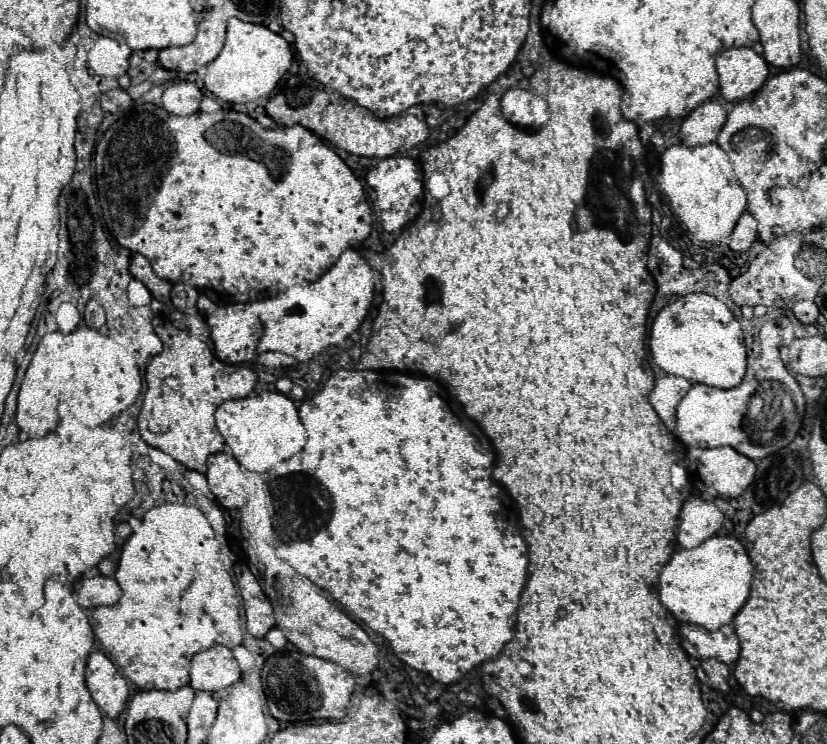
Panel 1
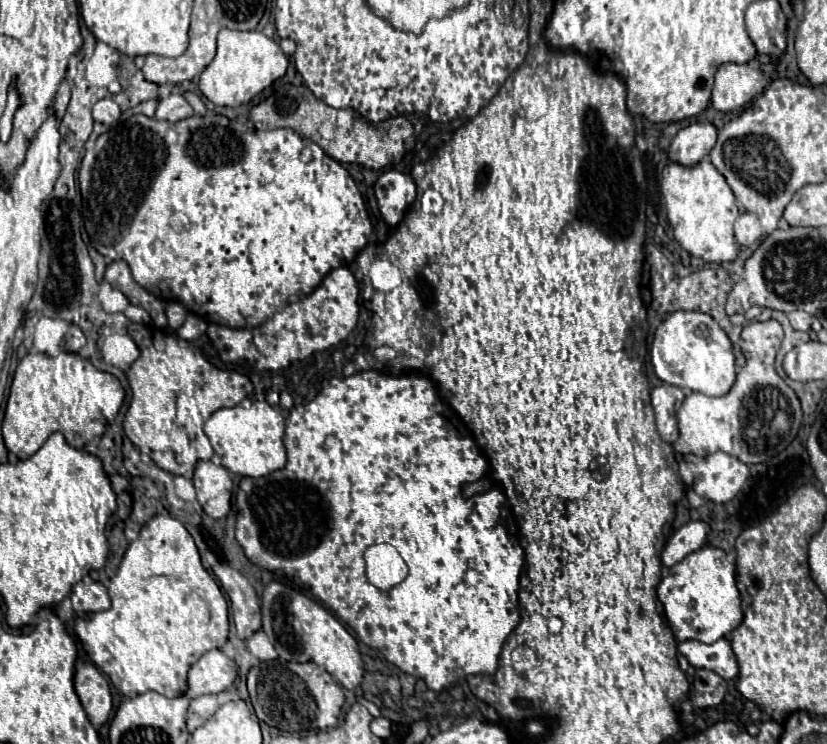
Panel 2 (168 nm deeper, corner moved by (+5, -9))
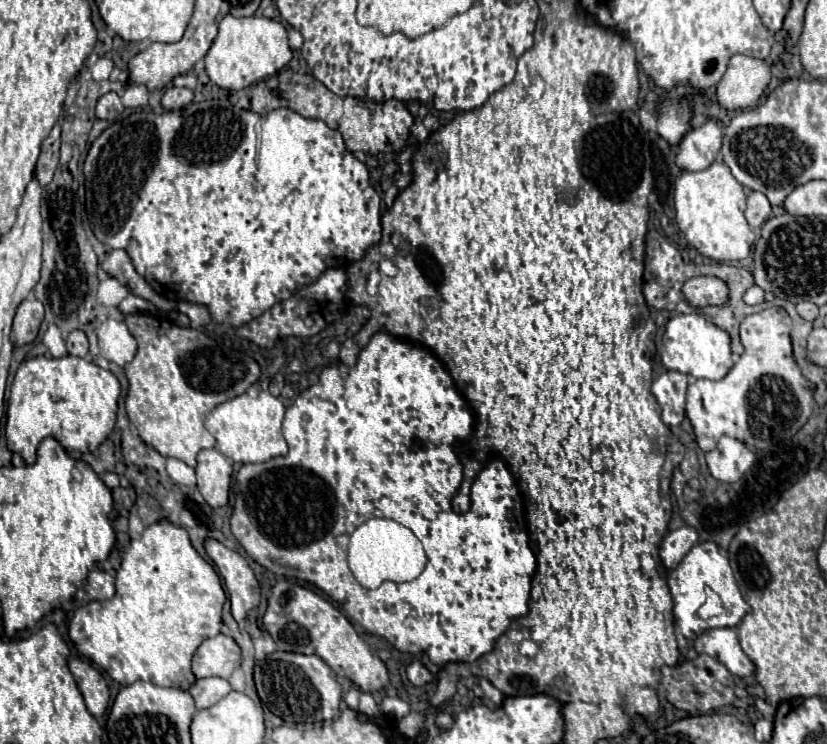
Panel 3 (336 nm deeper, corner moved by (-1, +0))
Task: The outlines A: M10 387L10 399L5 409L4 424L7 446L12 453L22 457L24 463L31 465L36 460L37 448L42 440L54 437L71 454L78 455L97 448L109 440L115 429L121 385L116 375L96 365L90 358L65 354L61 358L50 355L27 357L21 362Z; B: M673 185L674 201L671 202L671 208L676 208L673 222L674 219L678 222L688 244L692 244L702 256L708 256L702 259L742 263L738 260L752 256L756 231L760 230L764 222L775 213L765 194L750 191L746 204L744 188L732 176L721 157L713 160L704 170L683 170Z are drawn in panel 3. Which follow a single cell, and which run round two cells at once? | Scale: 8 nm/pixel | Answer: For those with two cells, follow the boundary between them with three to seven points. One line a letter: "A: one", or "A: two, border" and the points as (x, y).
A: one
B: two, border (747, 204), (743, 211), (743, 216), (747, 223), (756, 230)

